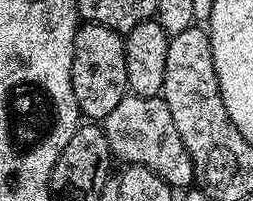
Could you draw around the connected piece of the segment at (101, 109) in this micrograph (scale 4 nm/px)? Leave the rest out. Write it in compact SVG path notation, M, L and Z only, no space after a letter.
M82 22L75 33L75 41L73 42L73 60L71 61L71 89L75 89L75 101L77 102L77 110L86 120L104 121L107 113L111 113L111 109L115 109L115 105L119 105L119 101L123 101L123 97L130 94L129 82L127 81L127 57L125 56L125 41L120 31L112 31L98 23Z

